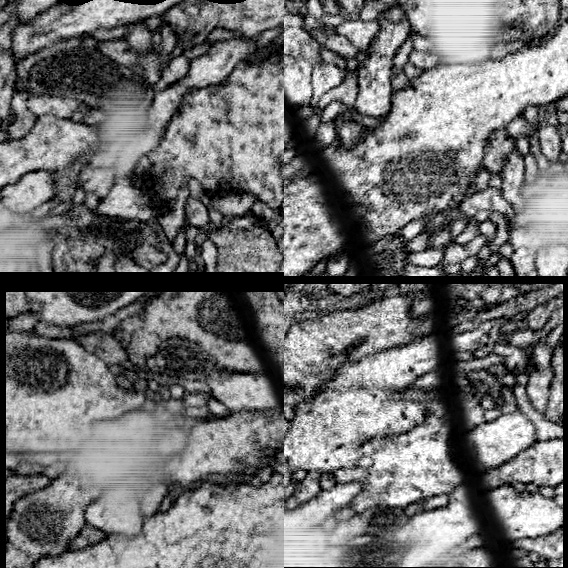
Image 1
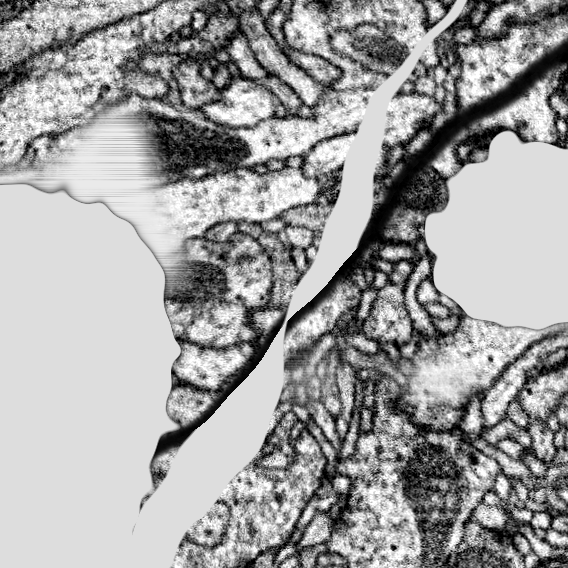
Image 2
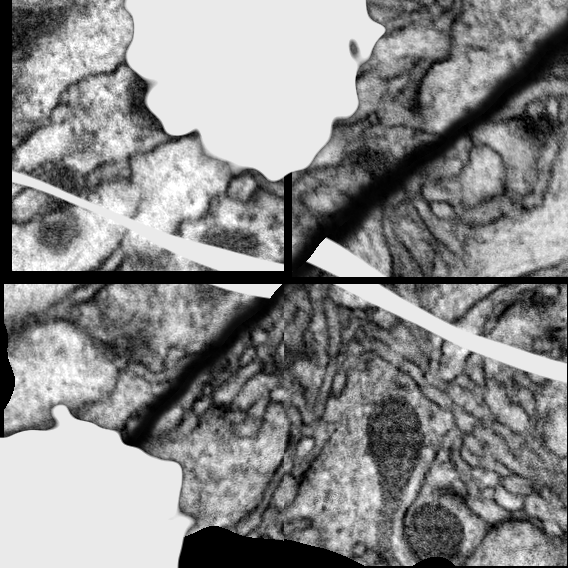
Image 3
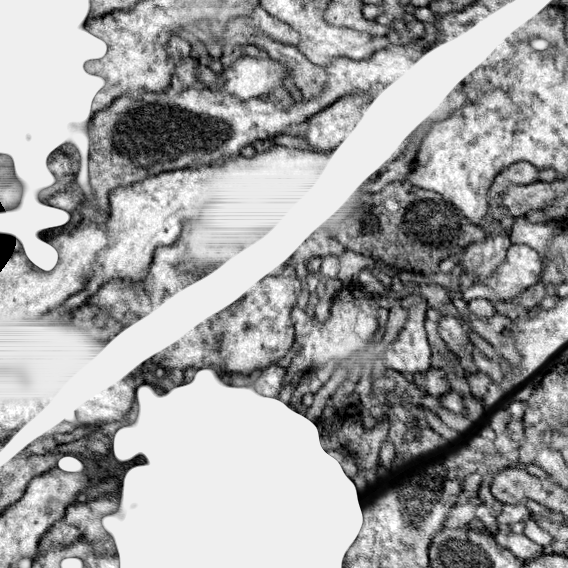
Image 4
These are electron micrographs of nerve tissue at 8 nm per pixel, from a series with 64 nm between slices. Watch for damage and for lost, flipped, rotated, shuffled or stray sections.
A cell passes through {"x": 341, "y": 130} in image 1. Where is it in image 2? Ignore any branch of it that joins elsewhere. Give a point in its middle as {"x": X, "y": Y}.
{"x": 412, "y": 486}

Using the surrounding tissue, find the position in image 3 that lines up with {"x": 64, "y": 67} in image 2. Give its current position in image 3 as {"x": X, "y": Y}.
{"x": 86, "y": 8}

